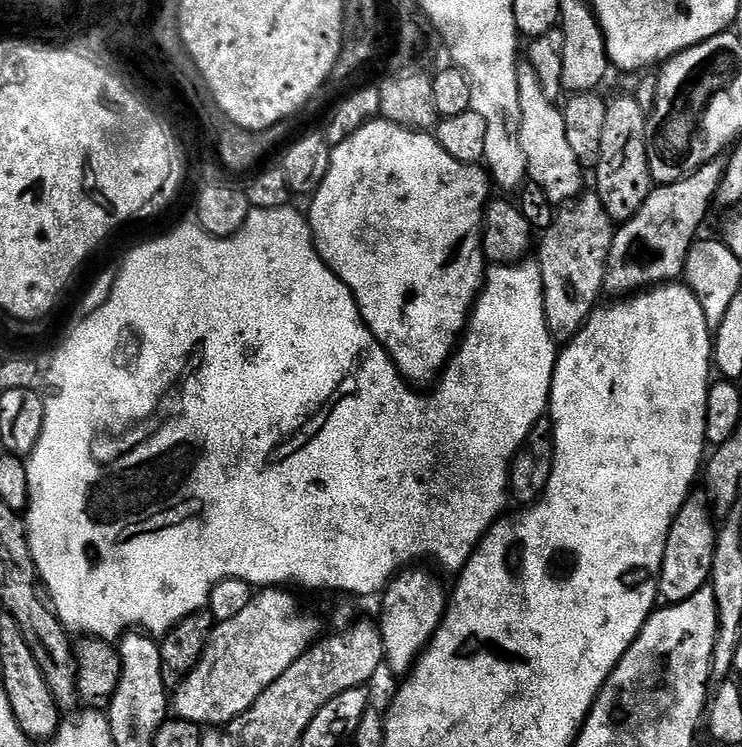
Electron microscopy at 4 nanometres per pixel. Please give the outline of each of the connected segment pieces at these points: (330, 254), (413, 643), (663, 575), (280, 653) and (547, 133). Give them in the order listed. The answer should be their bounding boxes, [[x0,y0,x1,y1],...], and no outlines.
[[310,118,490,386],[378,566,446,678],[658,490,718,605],[174,586,321,726],[517,62,585,206]]

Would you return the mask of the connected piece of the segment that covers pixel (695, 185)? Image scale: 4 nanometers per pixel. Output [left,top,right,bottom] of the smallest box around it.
[604,159,724,298]

